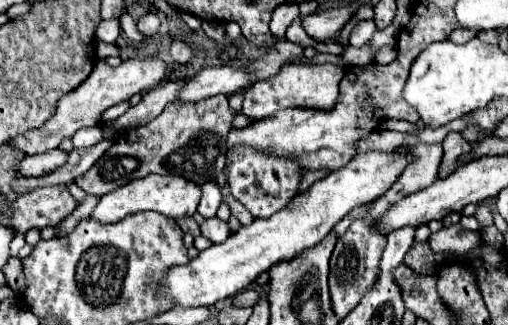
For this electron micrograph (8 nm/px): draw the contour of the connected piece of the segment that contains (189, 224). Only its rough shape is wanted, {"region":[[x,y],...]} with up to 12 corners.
{"region":[[192,216],[178,218],[182,232],[200,236],[200,226]]}

